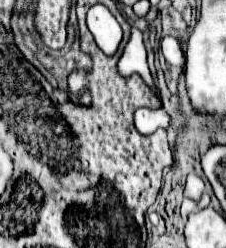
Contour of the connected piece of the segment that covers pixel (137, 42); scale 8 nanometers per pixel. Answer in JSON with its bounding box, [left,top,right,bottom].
[118,26,154,88]

